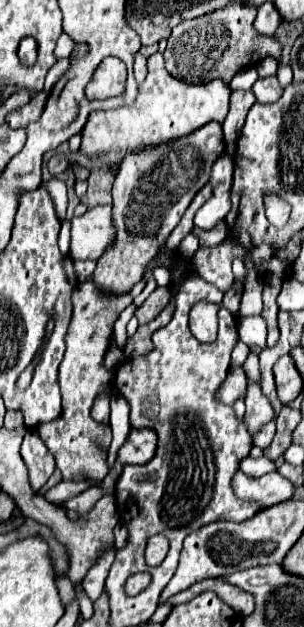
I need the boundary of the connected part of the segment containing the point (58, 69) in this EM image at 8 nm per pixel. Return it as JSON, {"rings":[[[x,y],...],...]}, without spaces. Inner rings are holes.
{"rings":[[[68,56],[68,58],[60,58],[52,68],[50,68],[50,72],[48,72],[48,76],[46,76],[46,84],[44,84],[44,90],[52,90],[52,86],[54,86],[54,82],[70,68],[70,58],[74,58],[74,56]]]}

